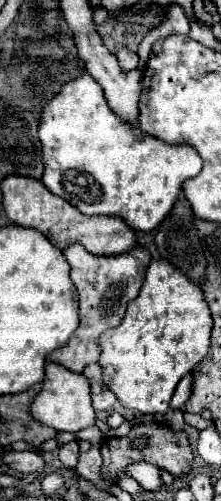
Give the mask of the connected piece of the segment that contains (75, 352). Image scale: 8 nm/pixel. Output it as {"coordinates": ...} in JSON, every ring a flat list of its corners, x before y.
{"coordinates":[[74,243,64,251,64,255,70,263,70,279,76,285,80,297,80,327,70,337,66,347,50,353,50,361,66,365,74,373,82,373,86,365,96,363,100,357,100,335,116,327,126,313,126,305,138,297,144,281,144,271,150,263,150,253,144,247,136,247,130,253,98,257,88,253,82,245]]}

